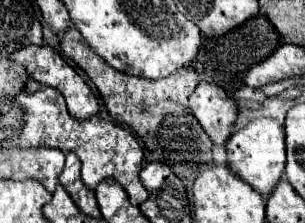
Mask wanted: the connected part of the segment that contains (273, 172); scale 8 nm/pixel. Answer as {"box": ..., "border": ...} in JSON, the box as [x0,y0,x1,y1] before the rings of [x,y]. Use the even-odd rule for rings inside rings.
{"box":[226,117,286,195],"border":[[[258,117],[250,121],[246,127],[230,135],[226,143],[228,151],[228,167],[234,175],[244,179],[248,185],[252,185],[258,193],[268,195],[276,183],[280,181],[286,165],[286,147],[284,147],[284,127],[270,117]]]}

